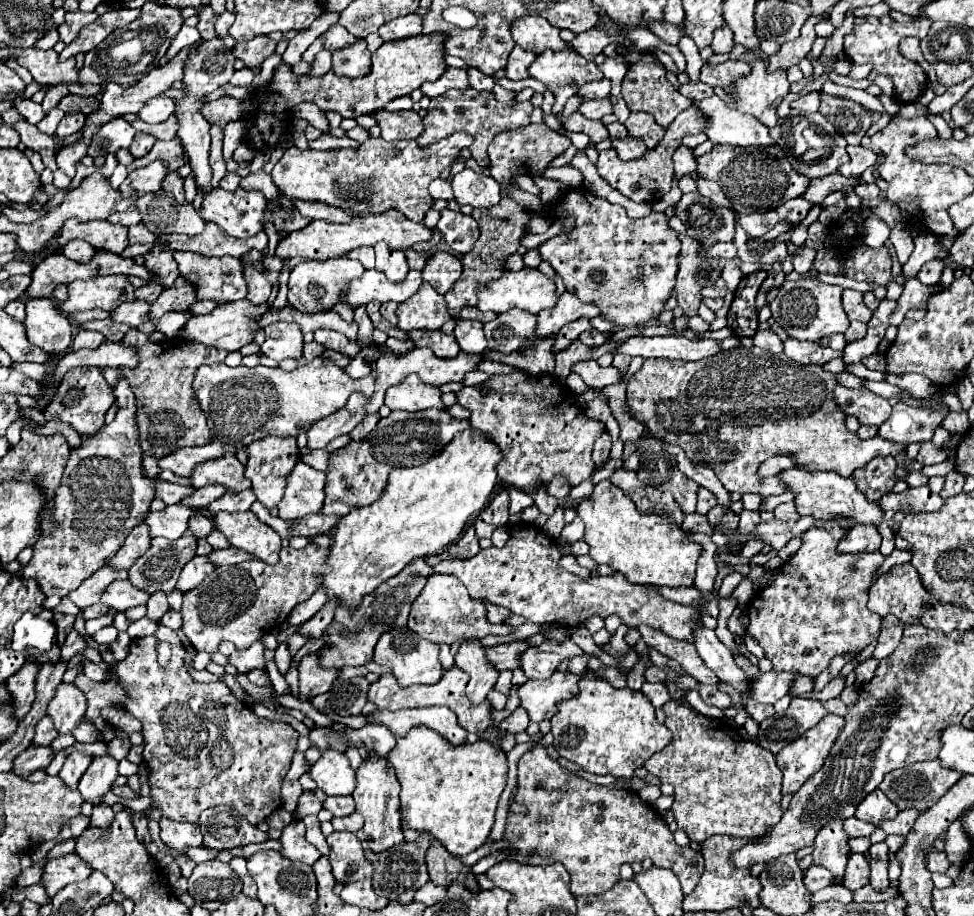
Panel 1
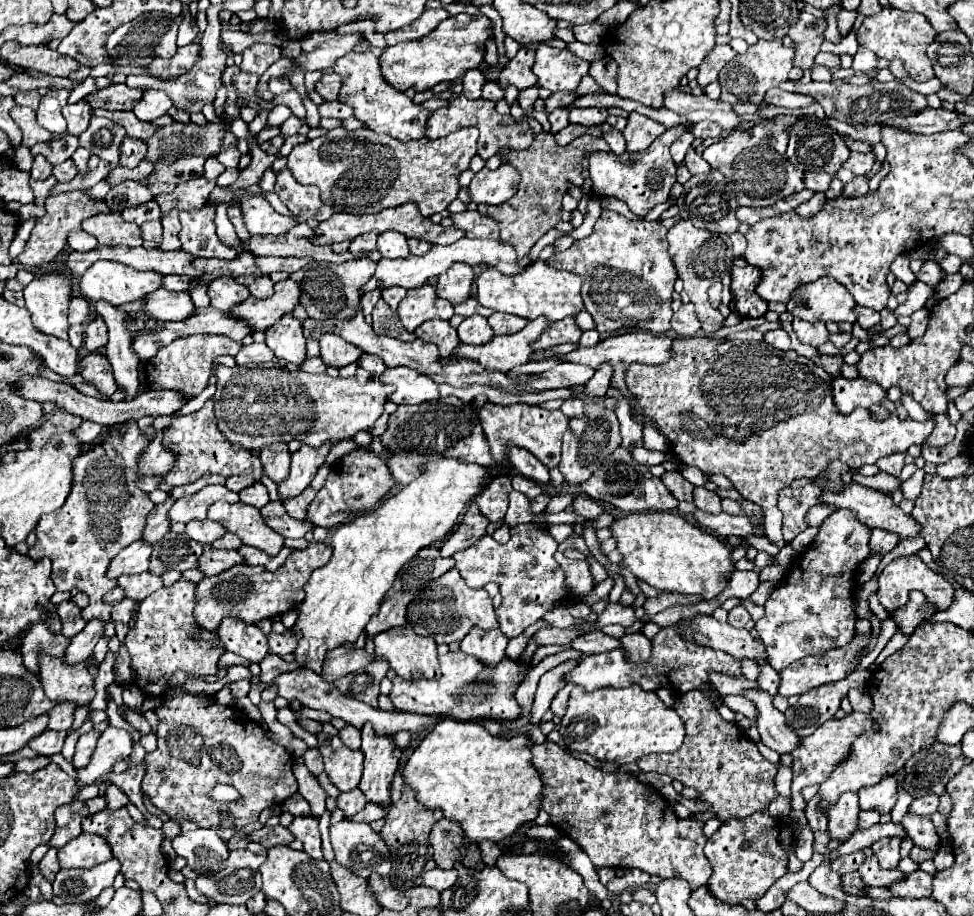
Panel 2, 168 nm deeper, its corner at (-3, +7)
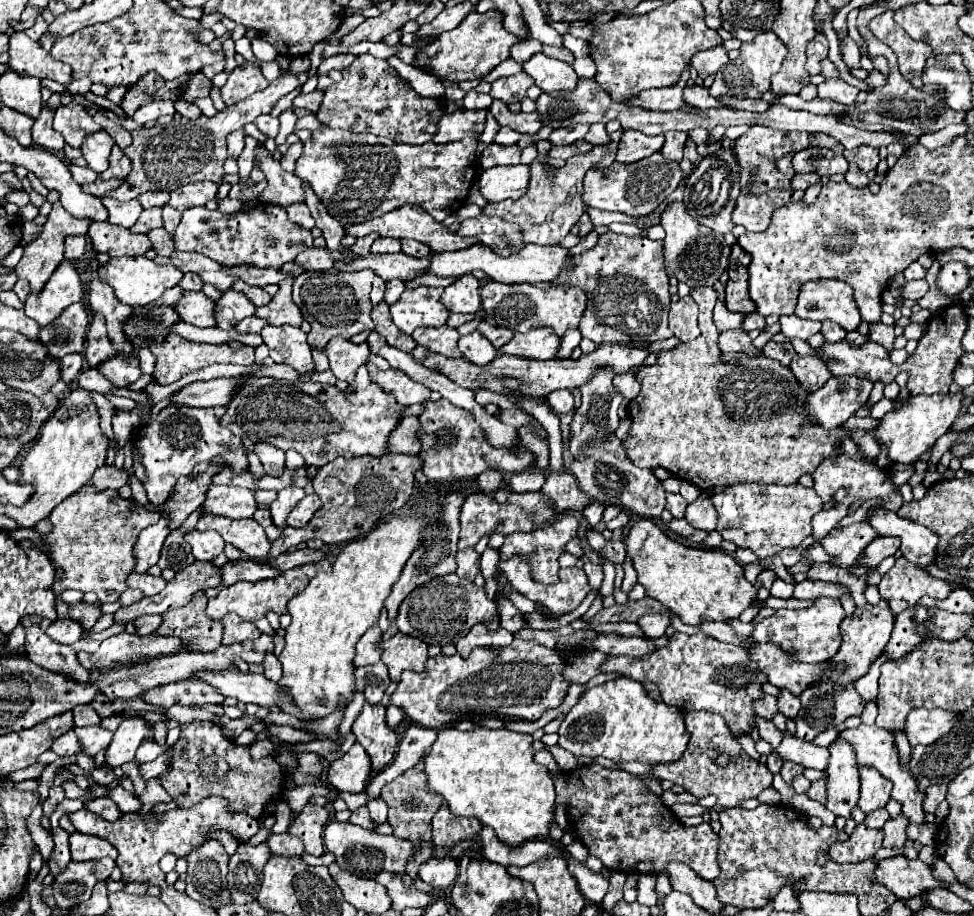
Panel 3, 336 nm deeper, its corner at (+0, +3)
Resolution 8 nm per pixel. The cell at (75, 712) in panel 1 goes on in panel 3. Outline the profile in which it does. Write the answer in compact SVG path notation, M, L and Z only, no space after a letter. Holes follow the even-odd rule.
M27 616L21 622L23 622L25 634L27 634L25 652L35 664L39 664L45 670L51 670L55 674L67 674L67 678L75 678L75 682L89 680L89 672L83 670L81 662L77 660L77 654L71 646L53 642L37 624L31 624Z

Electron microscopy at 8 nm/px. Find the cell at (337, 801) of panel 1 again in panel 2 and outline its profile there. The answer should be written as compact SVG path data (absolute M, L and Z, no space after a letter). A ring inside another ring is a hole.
M358 788L350 790L350 792L342 792L338 796L338 808L346 814L346 818L352 818L358 812L362 812L364 806L366 806L366 798Z

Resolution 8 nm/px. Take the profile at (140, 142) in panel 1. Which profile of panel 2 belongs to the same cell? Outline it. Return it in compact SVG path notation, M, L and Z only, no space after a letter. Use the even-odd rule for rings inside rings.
M124 138L120 144L120 166L136 168L146 156L146 144L136 138Z

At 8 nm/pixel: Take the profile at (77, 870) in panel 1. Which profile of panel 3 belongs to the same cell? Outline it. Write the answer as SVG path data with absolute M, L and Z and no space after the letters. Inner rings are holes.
M73 832L69 842L71 842L71 860L83 862L83 860L105 858L105 856L109 856L113 860L117 858L117 850L109 842L105 842L105 840L97 838L97 836Z

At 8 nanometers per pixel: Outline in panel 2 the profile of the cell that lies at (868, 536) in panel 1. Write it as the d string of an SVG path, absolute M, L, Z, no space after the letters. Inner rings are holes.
M878 528L872 530L872 554L884 556L884 554L888 554L890 550L894 550L898 542L900 542L898 534L890 534L890 532L878 530Z

